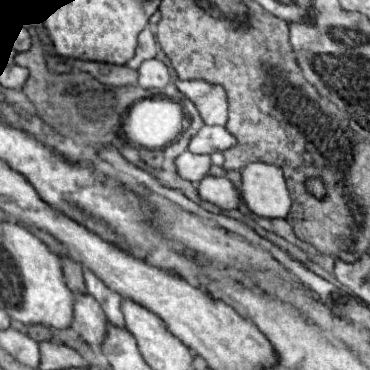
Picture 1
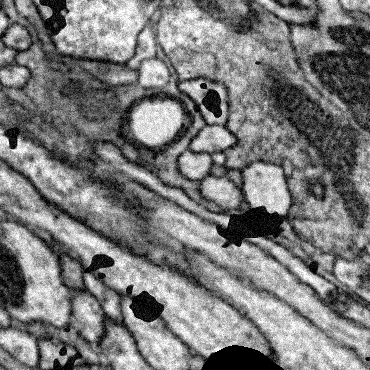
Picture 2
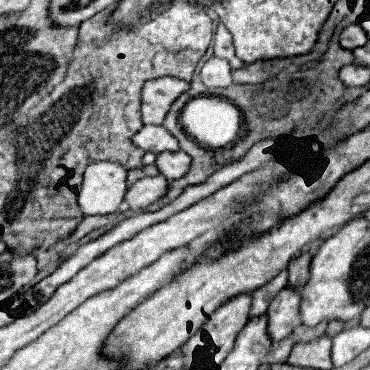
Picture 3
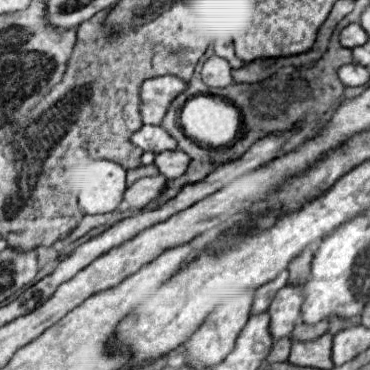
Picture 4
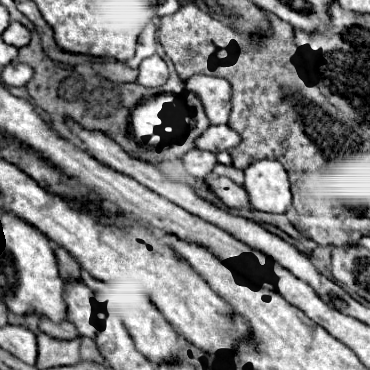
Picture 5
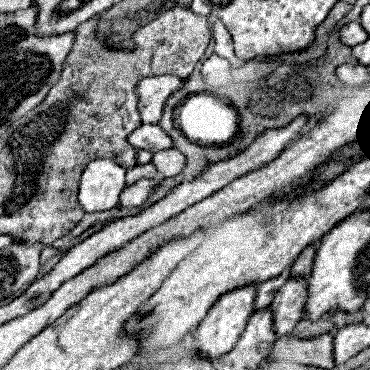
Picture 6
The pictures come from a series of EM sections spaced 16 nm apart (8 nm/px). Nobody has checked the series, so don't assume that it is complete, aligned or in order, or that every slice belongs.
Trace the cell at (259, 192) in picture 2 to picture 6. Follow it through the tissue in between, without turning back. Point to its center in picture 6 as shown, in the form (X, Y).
(99, 187)

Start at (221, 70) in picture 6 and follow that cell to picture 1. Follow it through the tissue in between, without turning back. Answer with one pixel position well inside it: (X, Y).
(153, 74)

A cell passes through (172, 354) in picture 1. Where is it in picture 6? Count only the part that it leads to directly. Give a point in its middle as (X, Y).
(224, 323)

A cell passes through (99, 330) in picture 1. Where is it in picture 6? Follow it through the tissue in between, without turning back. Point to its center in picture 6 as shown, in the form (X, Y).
(288, 303)

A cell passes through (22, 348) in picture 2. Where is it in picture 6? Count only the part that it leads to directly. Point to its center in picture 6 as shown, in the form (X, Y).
(348, 340)

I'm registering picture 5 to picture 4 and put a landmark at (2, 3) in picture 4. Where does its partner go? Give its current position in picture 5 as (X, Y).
(367, 3)

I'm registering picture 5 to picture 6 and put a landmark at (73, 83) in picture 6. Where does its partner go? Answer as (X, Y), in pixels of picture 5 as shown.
(296, 83)

